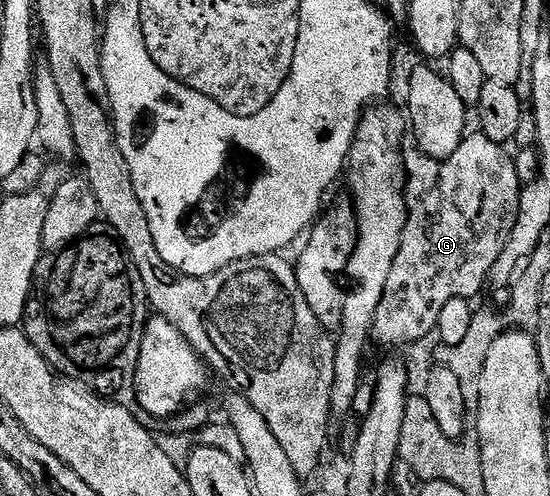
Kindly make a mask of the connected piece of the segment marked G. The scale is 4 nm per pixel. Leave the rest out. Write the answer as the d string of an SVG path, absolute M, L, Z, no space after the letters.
M468 134L457 153L445 160L424 155L418 149L408 150L403 156L403 168L407 171L407 220L397 261L389 269L389 281L385 281L385 293L371 326L376 344L399 347L406 339L415 343L438 328L441 309L449 301L474 300L474 295L488 286L493 265L501 257L509 233L513 233L521 190L514 158L507 156L500 144L489 141L489 137L474 134Z

